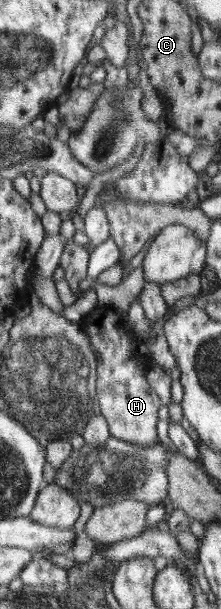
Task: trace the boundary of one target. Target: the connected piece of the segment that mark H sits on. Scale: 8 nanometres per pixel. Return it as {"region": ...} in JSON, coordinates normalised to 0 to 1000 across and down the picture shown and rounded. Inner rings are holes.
{"region":[[[439,504],[385,517],[421,527],[421,537],[376,537],[416,558],[421,576],[439,583],[439,650],[448,675],[484,690],[498,714],[575,727],[683,734],[715,721],[710,693],[719,670],[733,665],[719,649],[683,639],[665,626],[665,599],[647,589],[602,580],[593,557],[557,540],[548,527],[457,527],[466,517],[516,511],[493,506]]]}

